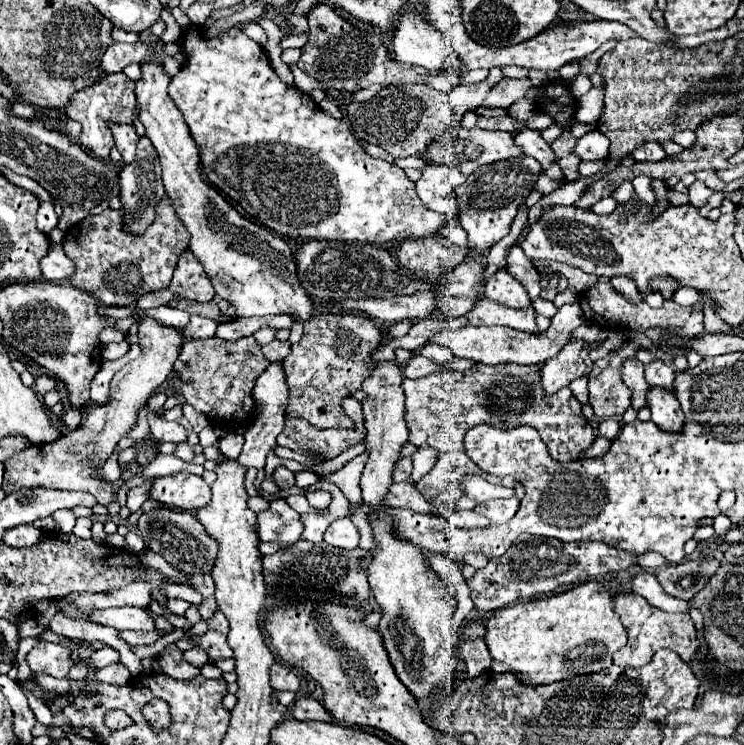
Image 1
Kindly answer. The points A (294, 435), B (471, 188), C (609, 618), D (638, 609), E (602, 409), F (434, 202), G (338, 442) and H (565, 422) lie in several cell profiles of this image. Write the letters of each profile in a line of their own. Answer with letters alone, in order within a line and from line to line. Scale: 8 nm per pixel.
A G
B
C
D
E
F
H

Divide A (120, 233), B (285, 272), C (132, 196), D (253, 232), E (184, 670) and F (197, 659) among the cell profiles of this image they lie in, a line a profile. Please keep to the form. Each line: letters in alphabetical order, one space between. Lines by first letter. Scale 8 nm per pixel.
A
B D
C
E
F

